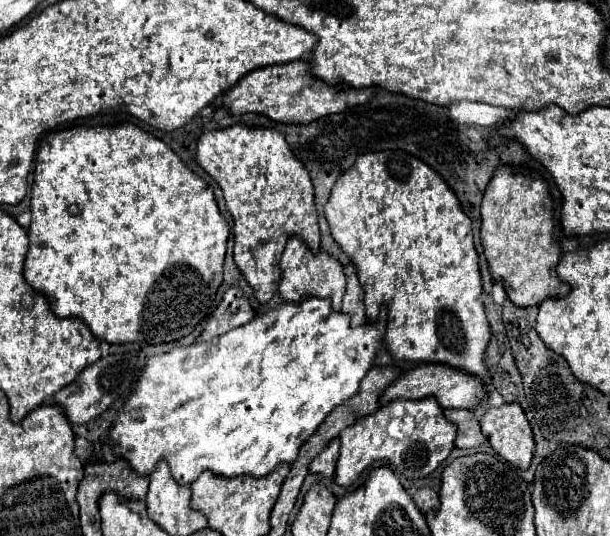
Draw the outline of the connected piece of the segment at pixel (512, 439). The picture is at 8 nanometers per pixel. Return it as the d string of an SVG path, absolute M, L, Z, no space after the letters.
M504 403L488 409L482 419L482 433L488 435L492 449L508 463L526 469L534 455L530 423L518 403Z

